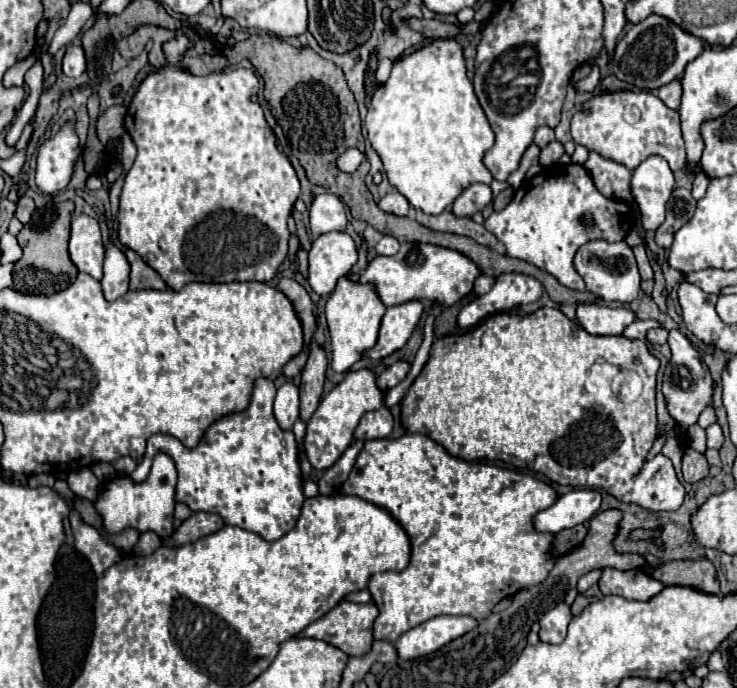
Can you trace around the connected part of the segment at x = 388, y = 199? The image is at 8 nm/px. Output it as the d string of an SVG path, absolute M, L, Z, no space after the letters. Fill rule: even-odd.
M391 192L391 194L383 196L383 198L379 200L379 208L381 208L383 212L395 214L395 216L409 216L409 210L411 210L407 198L405 198L403 194L399 194L399 192Z

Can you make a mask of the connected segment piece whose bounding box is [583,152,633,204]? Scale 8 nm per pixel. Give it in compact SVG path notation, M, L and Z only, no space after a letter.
M591 152L589 154L589 160L583 164L595 186L609 198L621 198L629 204L633 204L633 198L631 198L631 190L629 190L629 182L631 182L631 172L615 162L615 160L609 160L597 152Z

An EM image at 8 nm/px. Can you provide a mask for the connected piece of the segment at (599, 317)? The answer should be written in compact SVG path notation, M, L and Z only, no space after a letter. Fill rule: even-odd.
M579 304L577 322L589 334L619 336L631 322L635 322L635 314L627 308L609 308L601 304Z

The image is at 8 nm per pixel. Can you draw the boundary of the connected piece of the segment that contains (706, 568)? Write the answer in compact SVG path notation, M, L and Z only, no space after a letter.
M673 560L661 566L653 566L653 578L661 584L683 584L683 586L697 586L705 592L719 592L717 572L715 566L707 560Z

